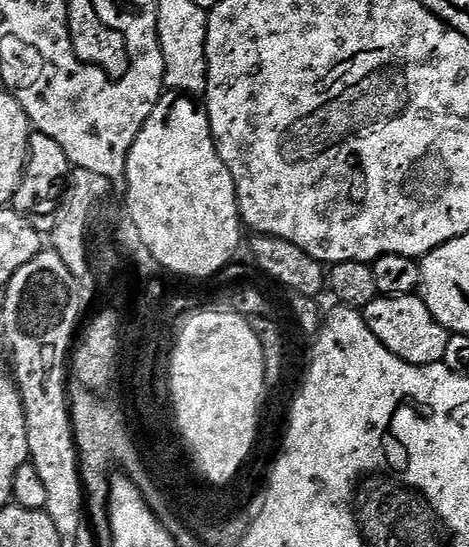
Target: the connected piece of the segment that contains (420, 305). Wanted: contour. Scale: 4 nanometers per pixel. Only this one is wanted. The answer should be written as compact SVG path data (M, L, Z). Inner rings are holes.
M417 294L373 299L364 308L364 318L368 329L372 329L375 337L405 363L423 367L442 362L444 349L448 349L451 332L438 324L426 302Z

